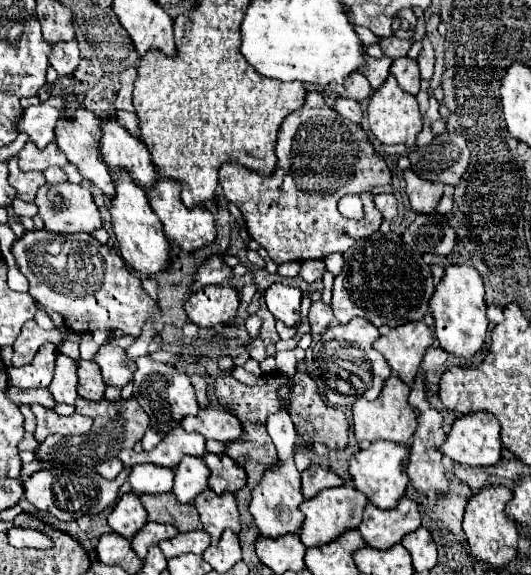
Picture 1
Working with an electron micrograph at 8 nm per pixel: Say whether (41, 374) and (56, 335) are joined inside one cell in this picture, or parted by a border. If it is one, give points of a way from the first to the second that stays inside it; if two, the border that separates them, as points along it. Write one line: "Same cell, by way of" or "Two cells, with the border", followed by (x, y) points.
Two cells, with the border (12, 367), (21, 368), (30, 364), (36, 352), (46, 342), (60, 344)

